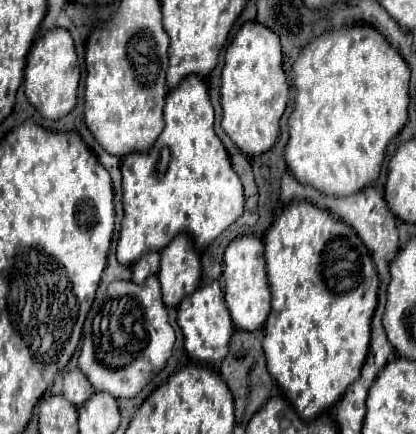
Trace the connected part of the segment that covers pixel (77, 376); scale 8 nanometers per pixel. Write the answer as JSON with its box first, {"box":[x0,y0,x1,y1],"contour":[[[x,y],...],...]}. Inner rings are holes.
{"box":[63,368,95,406],"contour":[[[75,368],[75,370],[69,370],[65,376],[63,376],[63,396],[73,404],[73,406],[81,406],[85,400],[89,400],[89,396],[93,396],[95,390],[93,386],[89,384],[89,380],[85,378],[85,374]]]}

